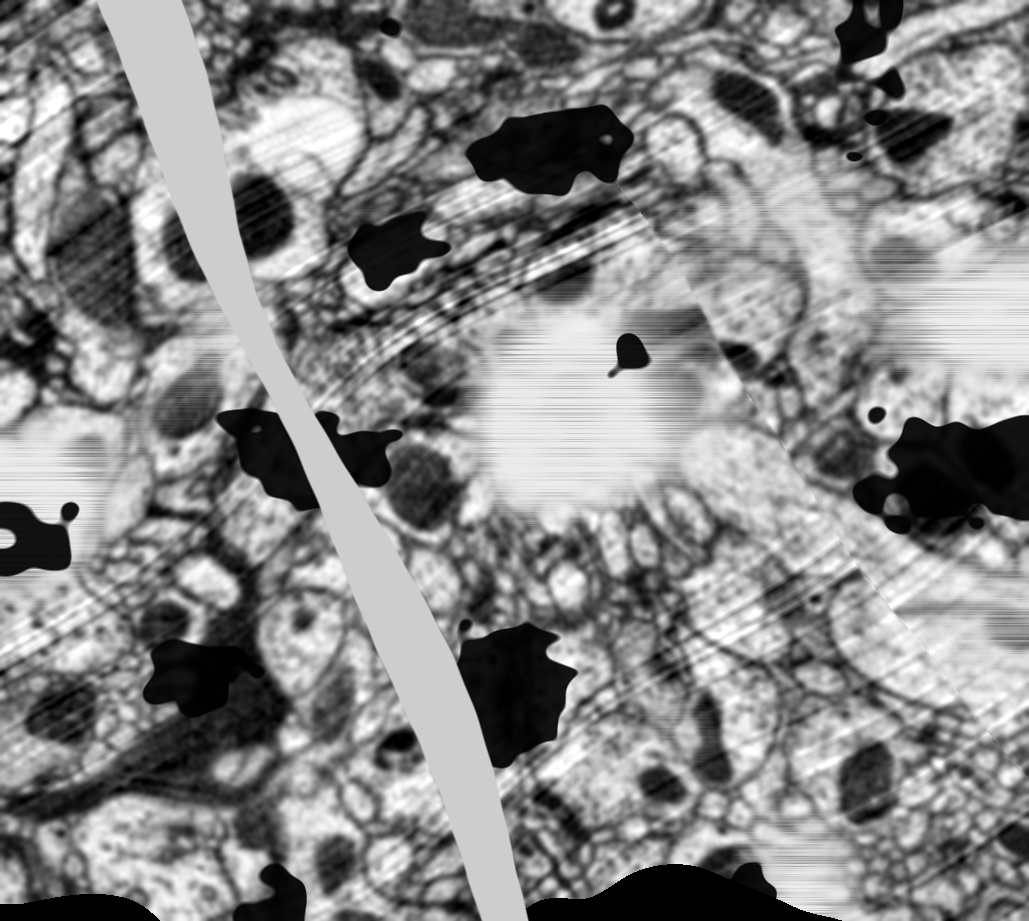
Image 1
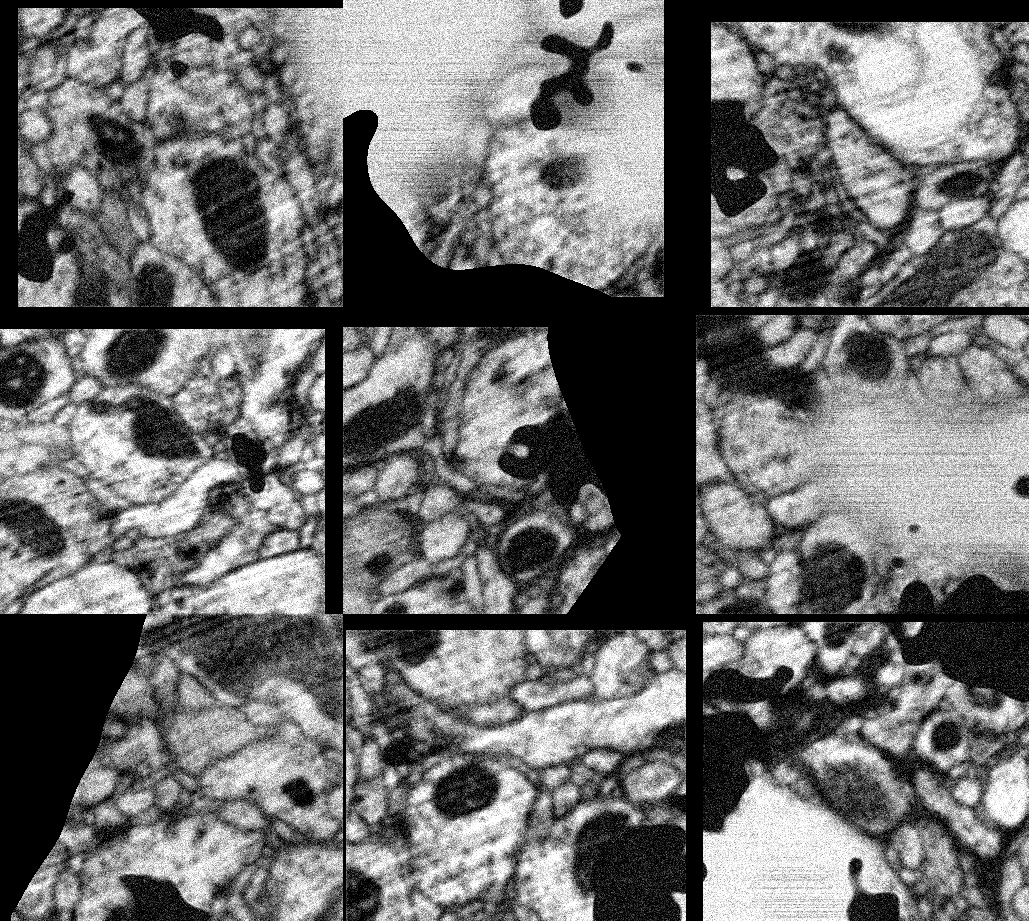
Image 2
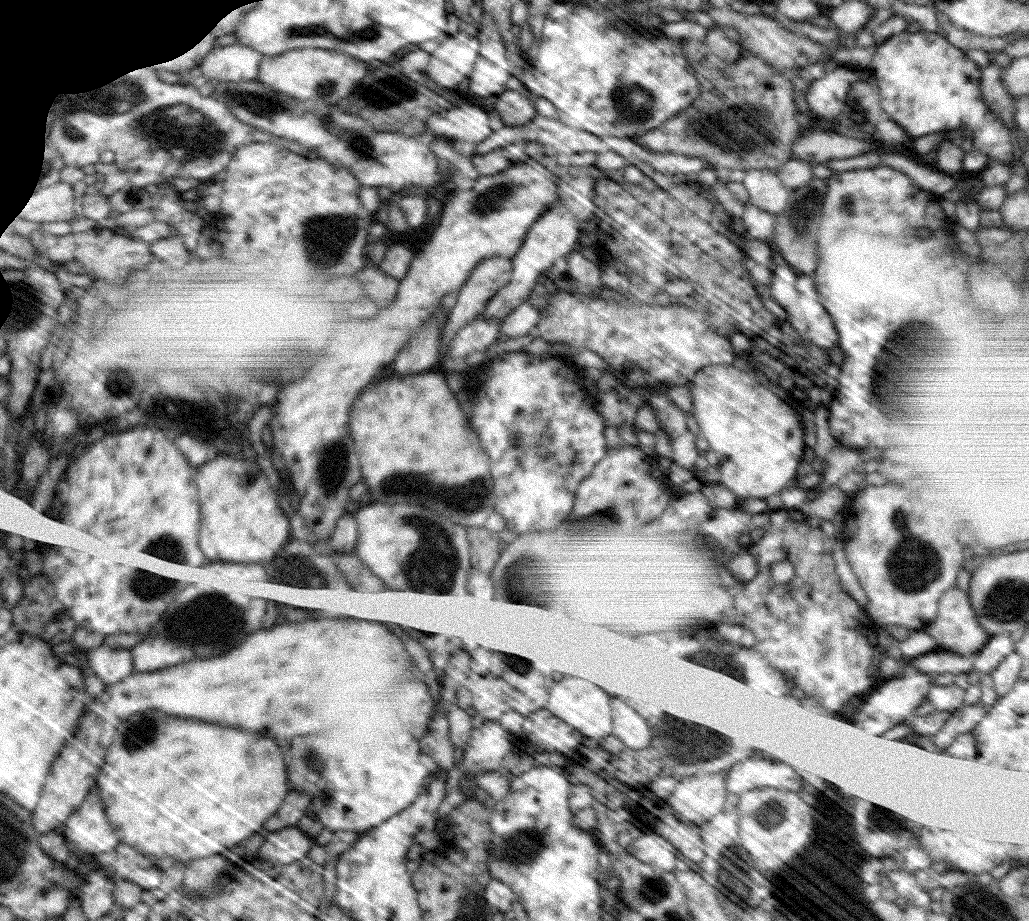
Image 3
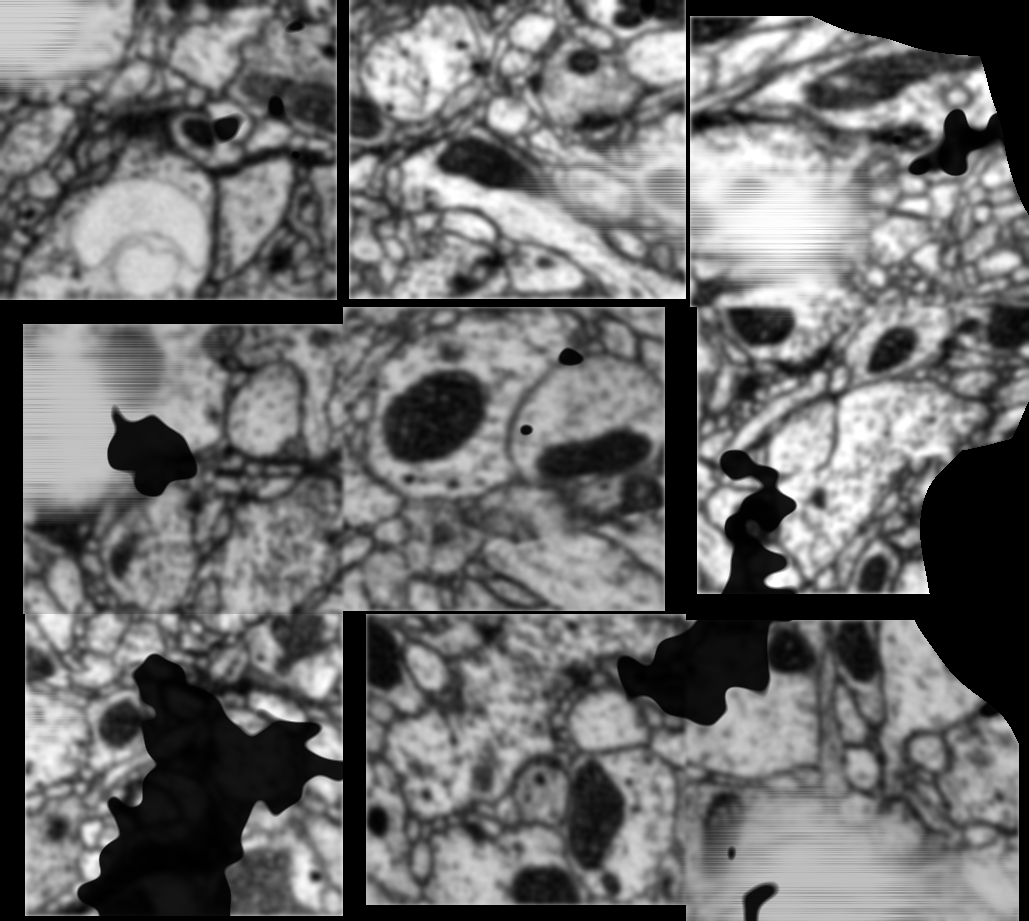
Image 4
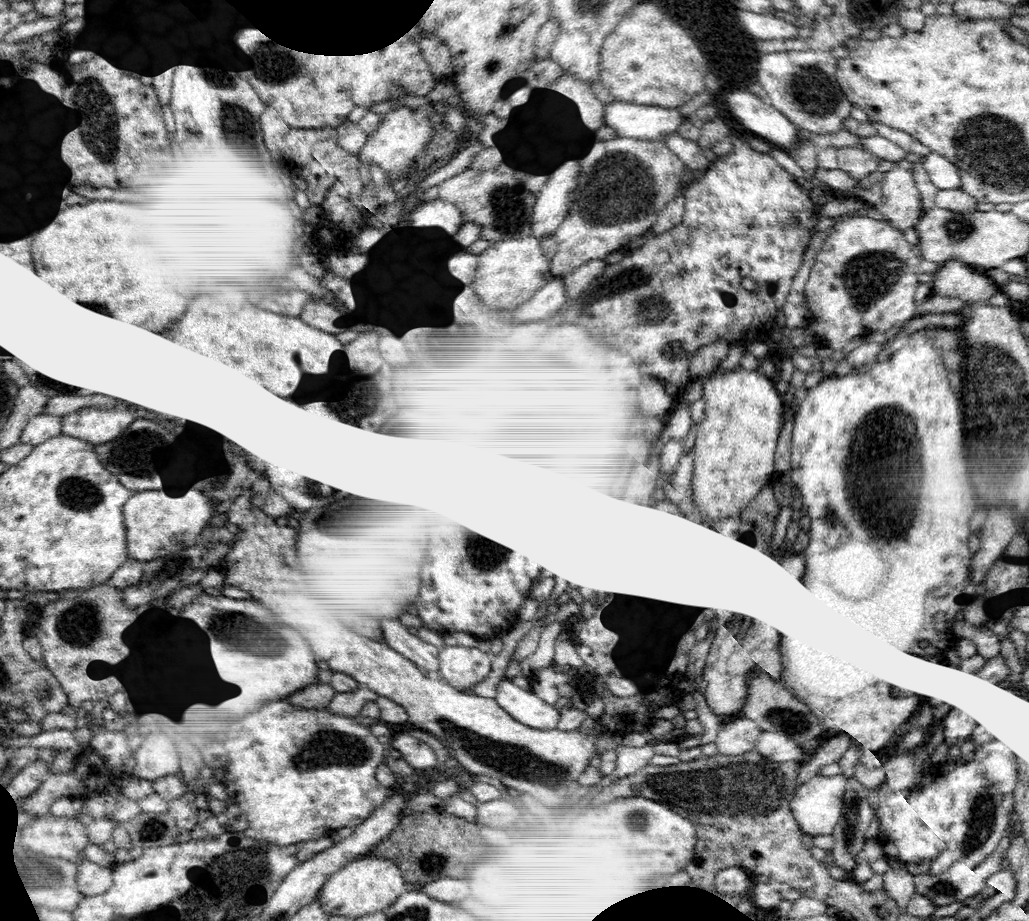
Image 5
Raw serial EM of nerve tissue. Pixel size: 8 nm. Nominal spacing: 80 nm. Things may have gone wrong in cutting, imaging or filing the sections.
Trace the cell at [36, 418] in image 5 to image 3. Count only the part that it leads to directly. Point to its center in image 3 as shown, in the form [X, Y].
[110, 664]

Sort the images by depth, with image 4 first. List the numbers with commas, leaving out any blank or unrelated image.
4, 2, 5, 1, 3

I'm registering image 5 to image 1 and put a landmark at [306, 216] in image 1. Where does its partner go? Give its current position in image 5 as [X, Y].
[830, 503]

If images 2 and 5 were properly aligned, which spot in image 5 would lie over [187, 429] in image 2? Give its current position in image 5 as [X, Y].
[268, 148]

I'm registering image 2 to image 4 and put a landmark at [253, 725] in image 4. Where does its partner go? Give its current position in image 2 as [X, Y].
[792, 470]

